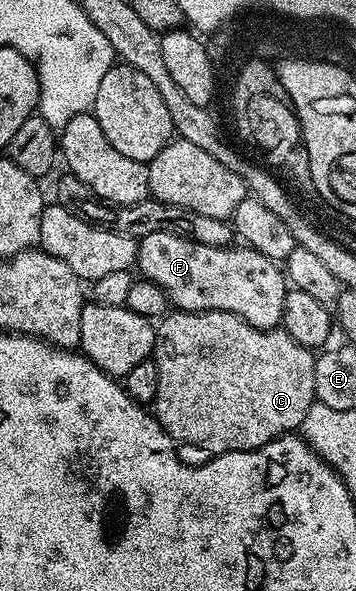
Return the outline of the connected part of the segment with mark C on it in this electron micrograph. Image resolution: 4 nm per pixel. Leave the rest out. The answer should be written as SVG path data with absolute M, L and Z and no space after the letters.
M170 311L157 322L154 330L154 352L152 359L156 363L156 371L160 371L160 391L156 391L156 399L152 406L158 421L166 428L169 437L175 442L186 445L195 445L198 449L207 449L207 454L219 453L243 453L249 449L259 449L270 441L276 441L280 437L293 434L301 430L304 423L304 415L308 415L308 407L312 407L316 400L314 395L314 359L315 354L304 348L292 335L288 335L285 329L257 329L249 325L244 319L240 319L231 313L224 311L204 311L203 313L184 313Z

